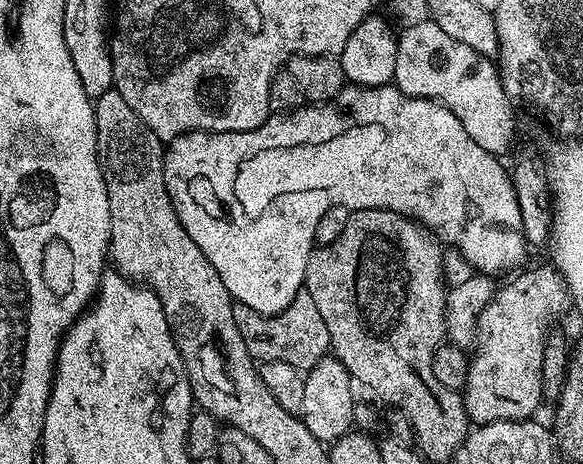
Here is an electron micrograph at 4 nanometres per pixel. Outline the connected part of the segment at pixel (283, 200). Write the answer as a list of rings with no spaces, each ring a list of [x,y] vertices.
[[[349,84],[330,103],[308,103],[304,108],[296,109],[293,113],[277,113],[269,116],[257,129],[251,129],[245,133],[206,133],[197,131],[183,133],[181,137],[175,137],[167,142],[164,150],[164,182],[170,199],[174,202],[174,211],[186,227],[186,235],[198,243],[202,255],[210,259],[214,271],[226,283],[226,291],[230,291],[233,302],[250,307],[258,311],[263,317],[275,317],[304,289],[304,276],[306,275],[306,263],[310,259],[312,250],[316,245],[316,232],[318,231],[318,219],[330,211],[330,207],[346,207],[350,211],[358,209],[385,209],[401,213],[404,217],[411,217],[419,225],[424,226],[437,241],[445,246],[454,247],[472,264],[477,274],[497,275],[496,273],[508,273],[519,270],[525,264],[530,246],[522,227],[522,211],[518,207],[518,195],[512,185],[509,170],[504,170],[504,165],[499,156],[474,143],[470,135],[466,135],[466,127],[445,105],[438,101],[431,101],[425,97],[411,97],[397,89],[395,84],[382,87],[365,87]]]

